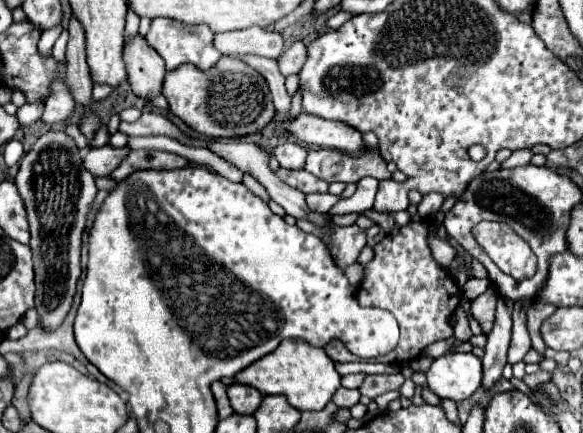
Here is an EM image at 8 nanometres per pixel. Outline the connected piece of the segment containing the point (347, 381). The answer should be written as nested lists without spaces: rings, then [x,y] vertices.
[[[364,373],[348,374],[342,377],[341,385],[348,389],[359,388],[366,375]]]

